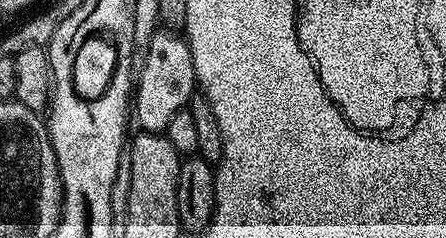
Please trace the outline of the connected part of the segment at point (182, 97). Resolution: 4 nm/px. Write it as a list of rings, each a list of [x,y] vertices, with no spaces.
[[[158,30],[152,37],[149,45],[147,58],[143,68],[137,71],[136,87],[132,92],[132,116],[138,119],[138,128],[143,132],[165,133],[168,122],[172,122],[173,116],[181,108],[189,105],[190,99],[196,95],[196,81],[194,78],[194,63],[192,62],[192,50],[186,41],[185,35],[174,30]]]

